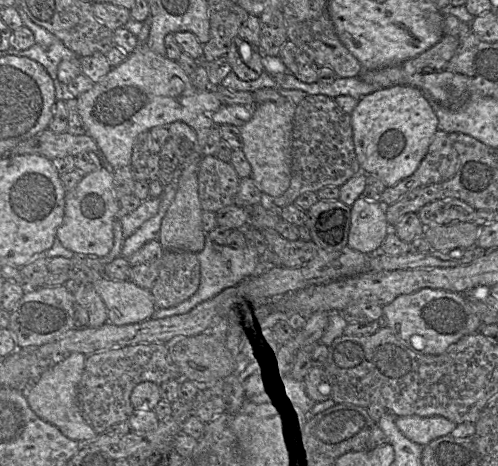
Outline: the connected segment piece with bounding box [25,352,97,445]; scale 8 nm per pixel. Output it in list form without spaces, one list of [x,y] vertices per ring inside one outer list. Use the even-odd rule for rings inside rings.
[[[79,352],[58,358],[25,392],[30,408],[38,417],[81,445],[92,442],[97,436],[83,419],[77,400],[77,387],[84,371],[85,359],[86,355]]]

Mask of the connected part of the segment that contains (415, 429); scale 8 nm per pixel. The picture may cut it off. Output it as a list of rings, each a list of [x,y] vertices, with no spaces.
[[[418,415],[395,417],[395,423],[401,433],[412,442],[422,446],[445,435],[449,435],[457,426],[443,416],[421,417]]]

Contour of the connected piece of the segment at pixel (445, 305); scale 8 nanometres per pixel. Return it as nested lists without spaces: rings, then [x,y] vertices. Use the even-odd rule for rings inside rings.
[[[422,288],[410,294],[402,294],[383,305],[387,327],[404,343],[424,355],[443,354],[449,346],[465,335],[479,330],[481,320],[470,305],[465,293],[443,289]]]

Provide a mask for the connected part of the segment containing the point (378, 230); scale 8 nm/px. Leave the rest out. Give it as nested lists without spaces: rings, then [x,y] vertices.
[[[360,196],[351,208],[351,225],[347,246],[363,253],[380,251],[388,232],[393,230],[381,202]]]

